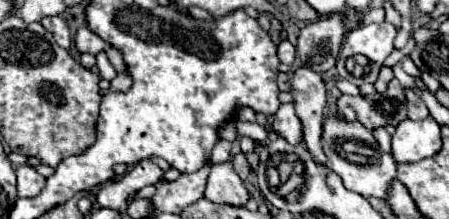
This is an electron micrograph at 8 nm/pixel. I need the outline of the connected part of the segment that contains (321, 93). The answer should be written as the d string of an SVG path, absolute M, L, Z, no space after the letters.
M312 69L294 71L292 97L302 121L304 143L314 161L326 165L326 155L322 151L322 109L326 105L326 89L322 77Z

